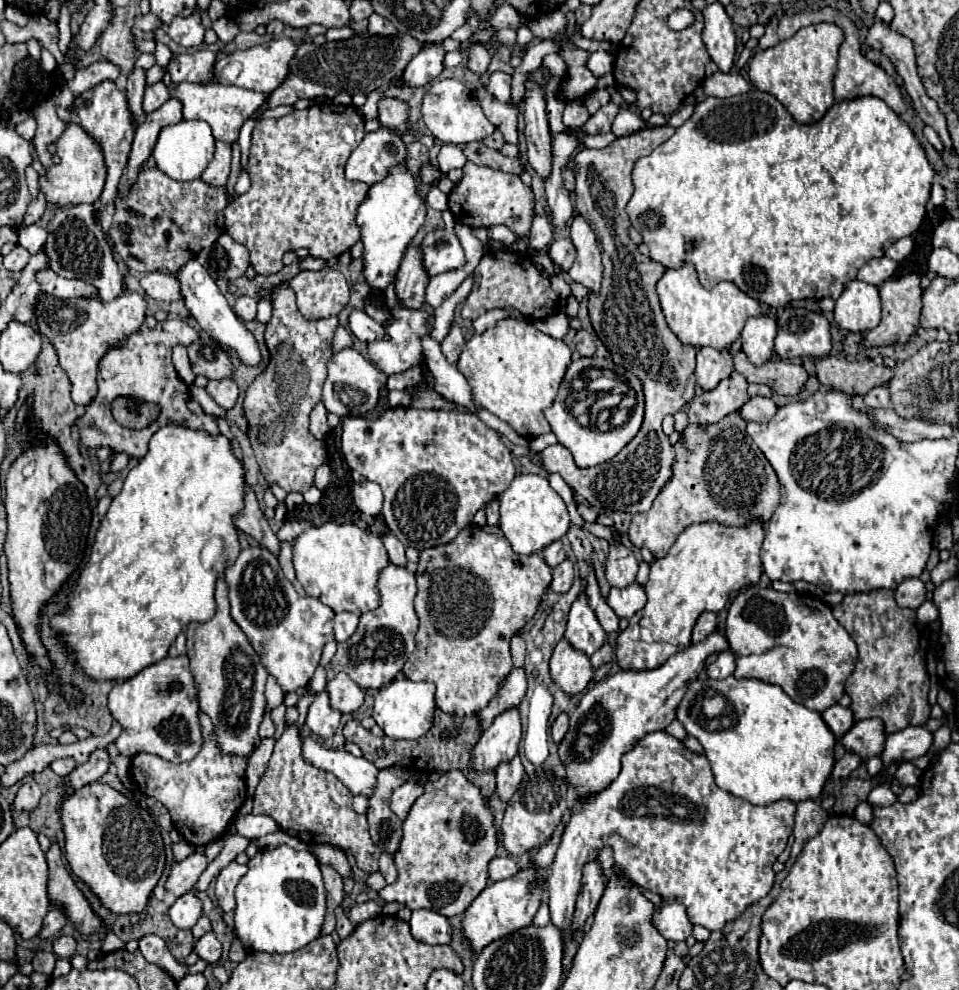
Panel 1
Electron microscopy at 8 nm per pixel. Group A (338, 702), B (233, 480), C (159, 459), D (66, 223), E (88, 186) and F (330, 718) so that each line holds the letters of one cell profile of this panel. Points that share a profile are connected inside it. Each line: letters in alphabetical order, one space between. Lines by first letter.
A
B C
D
E
F

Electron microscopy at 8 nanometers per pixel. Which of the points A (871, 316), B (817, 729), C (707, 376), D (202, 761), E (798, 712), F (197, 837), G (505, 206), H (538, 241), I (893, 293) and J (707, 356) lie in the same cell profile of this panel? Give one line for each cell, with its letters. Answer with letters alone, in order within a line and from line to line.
A
B E
C J
D F
G
H
I

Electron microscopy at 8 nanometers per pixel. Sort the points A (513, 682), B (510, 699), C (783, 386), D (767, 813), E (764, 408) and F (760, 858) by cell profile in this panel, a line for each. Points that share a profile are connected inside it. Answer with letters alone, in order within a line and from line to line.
A B
C
D F
E

